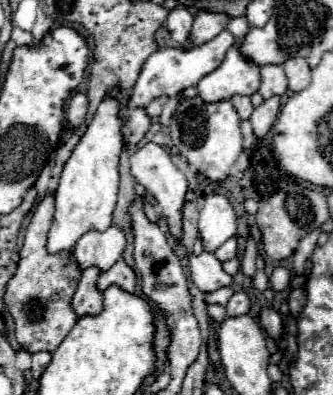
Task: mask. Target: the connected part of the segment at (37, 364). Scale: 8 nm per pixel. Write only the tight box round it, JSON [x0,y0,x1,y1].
[32,351,52,379]

